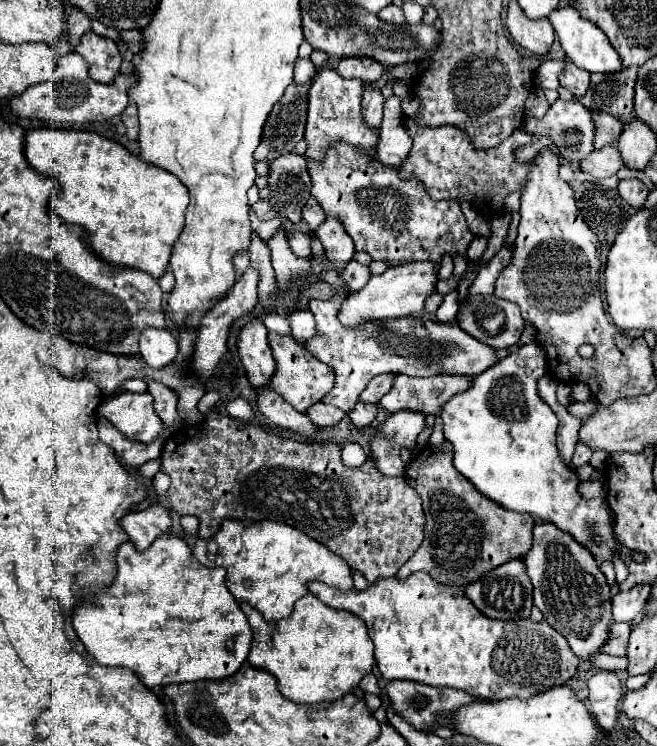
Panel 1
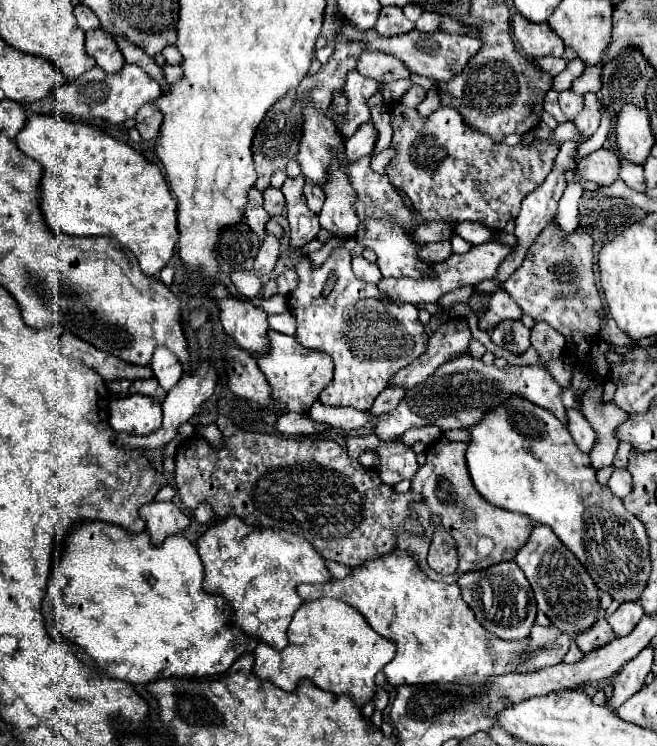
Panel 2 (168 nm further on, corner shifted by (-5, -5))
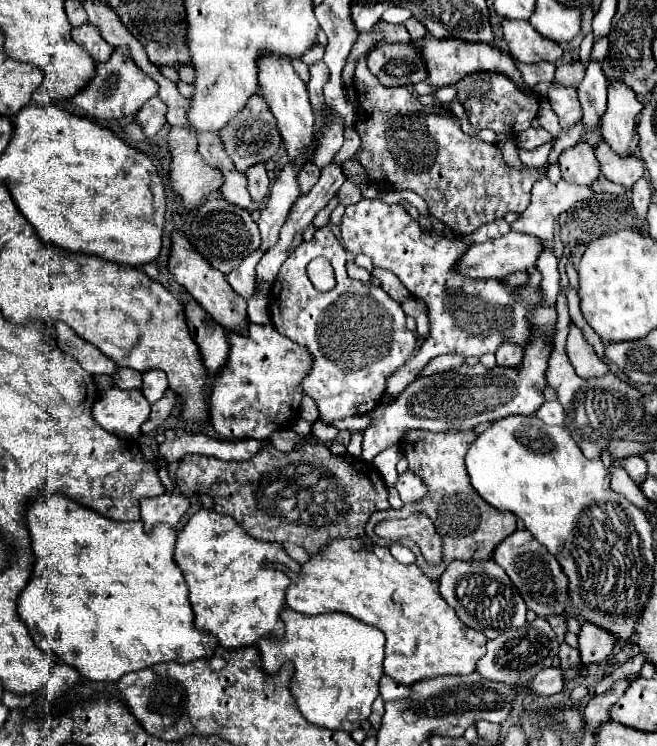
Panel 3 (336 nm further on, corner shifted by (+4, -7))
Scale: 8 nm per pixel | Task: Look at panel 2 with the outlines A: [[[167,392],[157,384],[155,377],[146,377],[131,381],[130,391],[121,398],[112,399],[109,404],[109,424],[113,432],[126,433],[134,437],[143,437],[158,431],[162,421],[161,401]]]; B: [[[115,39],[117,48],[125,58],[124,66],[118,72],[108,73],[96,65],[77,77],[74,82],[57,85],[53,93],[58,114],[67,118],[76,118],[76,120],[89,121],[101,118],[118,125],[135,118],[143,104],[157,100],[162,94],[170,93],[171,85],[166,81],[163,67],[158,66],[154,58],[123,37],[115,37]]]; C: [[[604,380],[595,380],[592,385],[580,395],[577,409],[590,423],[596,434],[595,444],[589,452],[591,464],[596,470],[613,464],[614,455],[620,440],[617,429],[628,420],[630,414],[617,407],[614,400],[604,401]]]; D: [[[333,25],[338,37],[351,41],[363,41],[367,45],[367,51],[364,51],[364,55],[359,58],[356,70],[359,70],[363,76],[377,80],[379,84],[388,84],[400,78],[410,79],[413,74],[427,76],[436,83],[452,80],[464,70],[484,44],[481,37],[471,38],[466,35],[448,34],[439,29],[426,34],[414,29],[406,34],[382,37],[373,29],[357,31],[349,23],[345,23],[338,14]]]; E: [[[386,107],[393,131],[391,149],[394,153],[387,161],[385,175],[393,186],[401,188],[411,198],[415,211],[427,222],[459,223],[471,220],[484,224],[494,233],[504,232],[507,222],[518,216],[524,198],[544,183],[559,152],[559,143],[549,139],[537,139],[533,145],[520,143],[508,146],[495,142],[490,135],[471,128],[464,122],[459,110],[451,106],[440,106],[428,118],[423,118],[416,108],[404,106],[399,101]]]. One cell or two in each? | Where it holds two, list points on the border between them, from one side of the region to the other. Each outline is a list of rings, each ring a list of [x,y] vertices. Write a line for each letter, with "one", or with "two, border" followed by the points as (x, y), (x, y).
A: two, border (129, 393), (143, 393), (160, 401)
B: two, border (125, 63), (136, 63), (139, 65), (159, 85), (162, 93)
C: one
D: two, border (367, 51), (377, 49), (396, 55), (413, 73)
E: one

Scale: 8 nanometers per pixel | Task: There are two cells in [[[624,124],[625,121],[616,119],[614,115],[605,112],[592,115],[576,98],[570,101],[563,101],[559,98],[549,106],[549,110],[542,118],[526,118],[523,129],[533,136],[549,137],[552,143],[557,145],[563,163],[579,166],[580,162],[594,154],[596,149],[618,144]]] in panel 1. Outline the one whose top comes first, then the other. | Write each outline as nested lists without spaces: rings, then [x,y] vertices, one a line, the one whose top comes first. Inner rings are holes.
[[[559,98],[553,105],[549,106],[549,110],[542,118],[526,118],[523,129],[533,136],[549,137],[553,141],[552,143],[557,145],[563,163],[579,166],[583,159],[595,152],[596,127],[592,116],[591,112],[583,107],[578,99],[573,98],[570,101],[563,101]]]
[[[605,112],[594,114],[592,118],[596,127],[594,139],[595,150],[602,149],[602,147],[606,147],[607,145],[618,144],[618,139],[622,135],[625,121],[616,119],[614,115]]]

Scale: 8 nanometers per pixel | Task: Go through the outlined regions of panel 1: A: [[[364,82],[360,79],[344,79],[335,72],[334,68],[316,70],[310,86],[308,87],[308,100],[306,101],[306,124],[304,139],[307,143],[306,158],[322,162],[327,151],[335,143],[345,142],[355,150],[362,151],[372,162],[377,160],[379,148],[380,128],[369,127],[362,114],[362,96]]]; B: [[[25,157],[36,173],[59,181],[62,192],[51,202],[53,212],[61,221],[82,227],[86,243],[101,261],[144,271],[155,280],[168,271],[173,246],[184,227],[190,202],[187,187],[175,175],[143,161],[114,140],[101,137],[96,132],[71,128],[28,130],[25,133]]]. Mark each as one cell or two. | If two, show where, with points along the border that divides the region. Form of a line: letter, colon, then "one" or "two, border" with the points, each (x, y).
A: one
B: one

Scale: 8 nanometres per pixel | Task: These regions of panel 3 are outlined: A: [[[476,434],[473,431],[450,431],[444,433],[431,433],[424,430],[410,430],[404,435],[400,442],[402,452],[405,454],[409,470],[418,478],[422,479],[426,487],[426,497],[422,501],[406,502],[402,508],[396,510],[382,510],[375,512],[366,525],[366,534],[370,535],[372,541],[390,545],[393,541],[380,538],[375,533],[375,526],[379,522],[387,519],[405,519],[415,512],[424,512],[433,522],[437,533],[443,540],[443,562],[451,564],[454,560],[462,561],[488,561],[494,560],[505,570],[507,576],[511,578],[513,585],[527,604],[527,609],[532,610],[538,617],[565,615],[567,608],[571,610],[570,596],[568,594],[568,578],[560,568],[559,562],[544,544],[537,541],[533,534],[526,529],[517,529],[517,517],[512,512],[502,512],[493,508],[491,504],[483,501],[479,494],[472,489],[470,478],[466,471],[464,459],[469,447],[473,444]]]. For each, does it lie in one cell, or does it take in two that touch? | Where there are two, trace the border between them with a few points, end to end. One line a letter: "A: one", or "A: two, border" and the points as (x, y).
A: two, border (517, 529), (511, 532), (494, 548), (491, 555), (492, 558)

